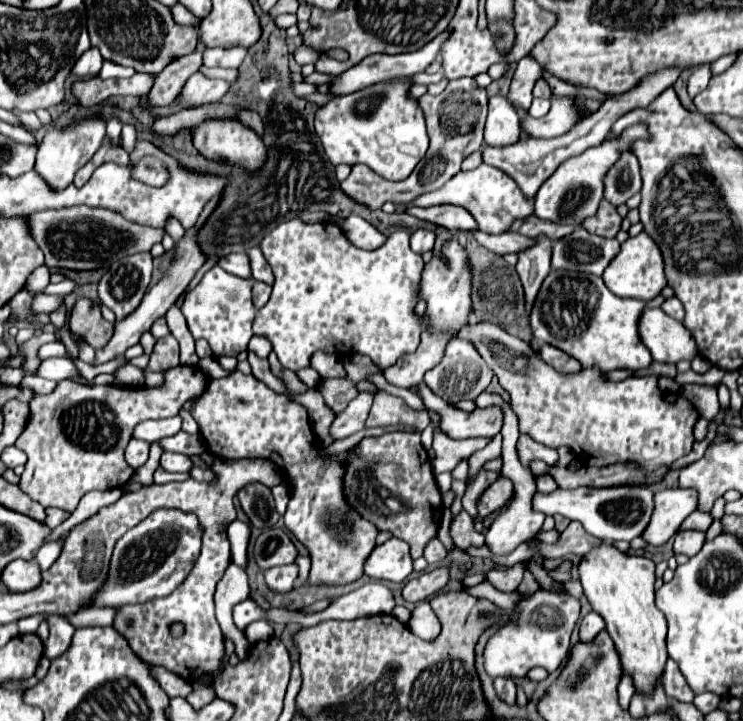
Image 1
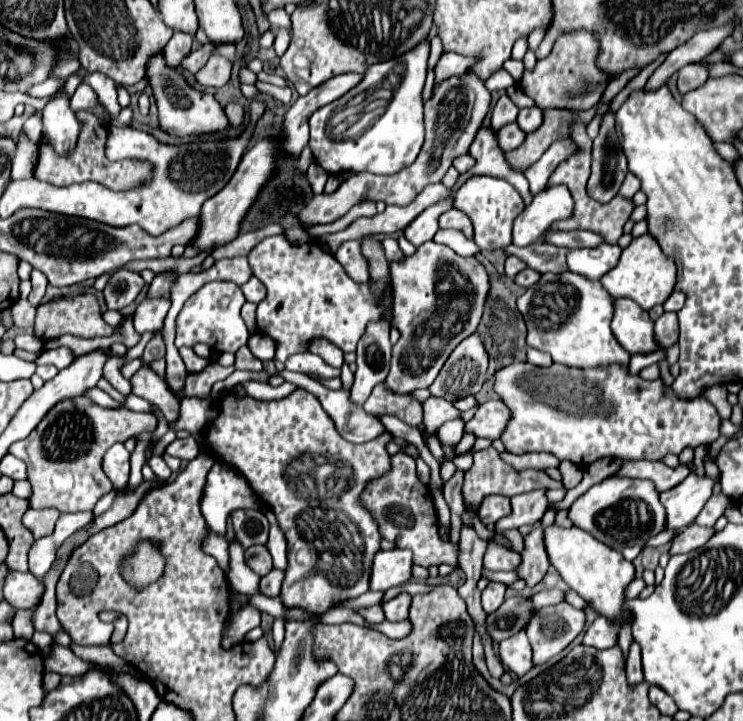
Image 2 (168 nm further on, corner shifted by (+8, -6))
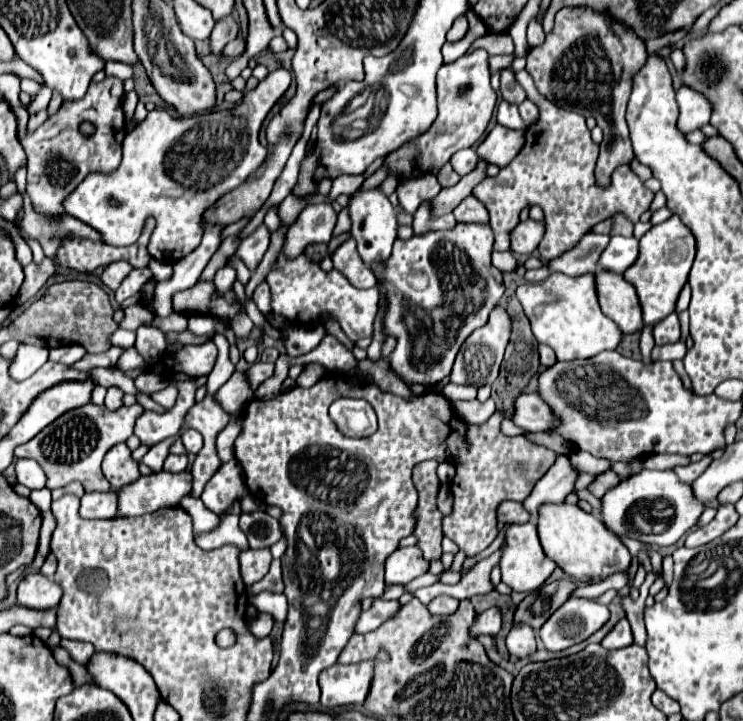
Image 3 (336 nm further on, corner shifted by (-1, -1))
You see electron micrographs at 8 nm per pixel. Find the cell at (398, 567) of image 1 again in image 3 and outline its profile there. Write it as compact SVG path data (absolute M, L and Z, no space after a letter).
M399 547L385 561L385 583L407 585L415 577L429 571L429 561L423 559L419 547Z

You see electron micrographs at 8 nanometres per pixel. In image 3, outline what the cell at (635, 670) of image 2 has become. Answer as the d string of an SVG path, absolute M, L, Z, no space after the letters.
M654 571L647 573L646 581L639 589L639 599L631 599L629 595L621 595L621 607L627 615L627 621L631 623L633 629L633 637L637 645L645 645L645 625L643 625L643 609L645 609L645 599L647 599L647 589L649 589L649 581L655 581L657 573Z

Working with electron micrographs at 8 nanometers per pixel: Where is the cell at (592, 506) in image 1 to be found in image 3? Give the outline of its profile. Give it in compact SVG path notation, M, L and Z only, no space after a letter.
M673 469L665 471L641 471L629 479L623 479L601 499L601 519L617 535L627 535L641 543L669 547L675 545L683 533L693 529L705 511L705 503L699 503L689 483L679 481Z

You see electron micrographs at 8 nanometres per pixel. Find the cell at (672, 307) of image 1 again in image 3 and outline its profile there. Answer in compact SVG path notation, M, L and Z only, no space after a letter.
M671 313L669 317L665 317L663 321L659 321L653 327L653 337L655 337L655 345L667 345L667 343L677 343L679 341L679 319L677 313Z

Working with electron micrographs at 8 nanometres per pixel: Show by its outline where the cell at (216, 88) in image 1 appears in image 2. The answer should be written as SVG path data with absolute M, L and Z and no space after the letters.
M210 56L206 66L196 74L196 82L200 86L212 86L212 88L222 88L230 80L230 62L222 56Z

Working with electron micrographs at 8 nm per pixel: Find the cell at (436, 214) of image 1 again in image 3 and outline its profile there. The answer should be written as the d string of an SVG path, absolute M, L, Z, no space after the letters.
M473 195L465 197L455 209L453 215L457 221L461 223L487 223L489 221L489 213L483 207L483 203L479 199L475 199Z

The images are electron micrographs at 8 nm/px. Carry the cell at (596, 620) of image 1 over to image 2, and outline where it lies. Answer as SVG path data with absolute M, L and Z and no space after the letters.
M598 616L590 624L590 628L586 630L584 644L586 646L594 646L598 650L604 650L604 648L610 648L610 646L616 644L616 636L618 636L618 626L610 624L606 618Z

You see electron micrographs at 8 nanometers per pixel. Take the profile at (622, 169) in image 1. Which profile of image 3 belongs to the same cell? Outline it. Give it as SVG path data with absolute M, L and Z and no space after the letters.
M563 7L555 15L555 25L553 31L545 35L545 41L539 47L533 47L527 53L527 71L535 81L535 87L539 93L557 107L573 111L573 101L589 101L589 113L595 117L597 125L603 129L603 143L601 143L601 153L597 159L597 169L595 177L599 185L607 185L611 173L615 167L631 163L633 159L633 147L629 141L629 129L625 121L625 109L627 109L627 99L631 93L631 75L643 67L647 61L647 49L645 41L635 35L635 31L627 29L625 23L619 23L613 19L609 13L597 13L593 7Z

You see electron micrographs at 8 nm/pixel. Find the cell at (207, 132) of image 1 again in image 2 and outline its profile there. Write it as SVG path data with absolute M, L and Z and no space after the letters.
M158 54L148 62L148 74L150 86L154 90L154 98L158 104L158 114L160 114L160 128L168 132L170 136L202 136L202 134L218 134L226 132L230 128L230 122L224 114L224 108L214 100L210 94L202 94L194 88L190 88L184 78L180 68L168 68L164 62L164 56Z

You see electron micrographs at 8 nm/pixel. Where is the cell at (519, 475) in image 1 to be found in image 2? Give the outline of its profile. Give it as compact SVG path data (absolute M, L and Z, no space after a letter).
M532 490L528 494L518 494L512 498L512 512L496 522L496 532L506 532L520 528L524 524L534 524L544 516L548 500L544 490Z

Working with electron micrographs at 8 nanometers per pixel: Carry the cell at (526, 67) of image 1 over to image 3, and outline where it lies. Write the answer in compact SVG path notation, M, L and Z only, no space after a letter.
M501 101L497 107L497 123L507 129L525 129L525 123L517 111L517 105Z

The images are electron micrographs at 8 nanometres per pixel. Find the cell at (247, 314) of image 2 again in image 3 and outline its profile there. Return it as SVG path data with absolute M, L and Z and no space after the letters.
M255 363L251 369L249 369L249 379L251 379L251 387L257 389L257 385L265 379L269 379L275 371L275 365L273 363Z

